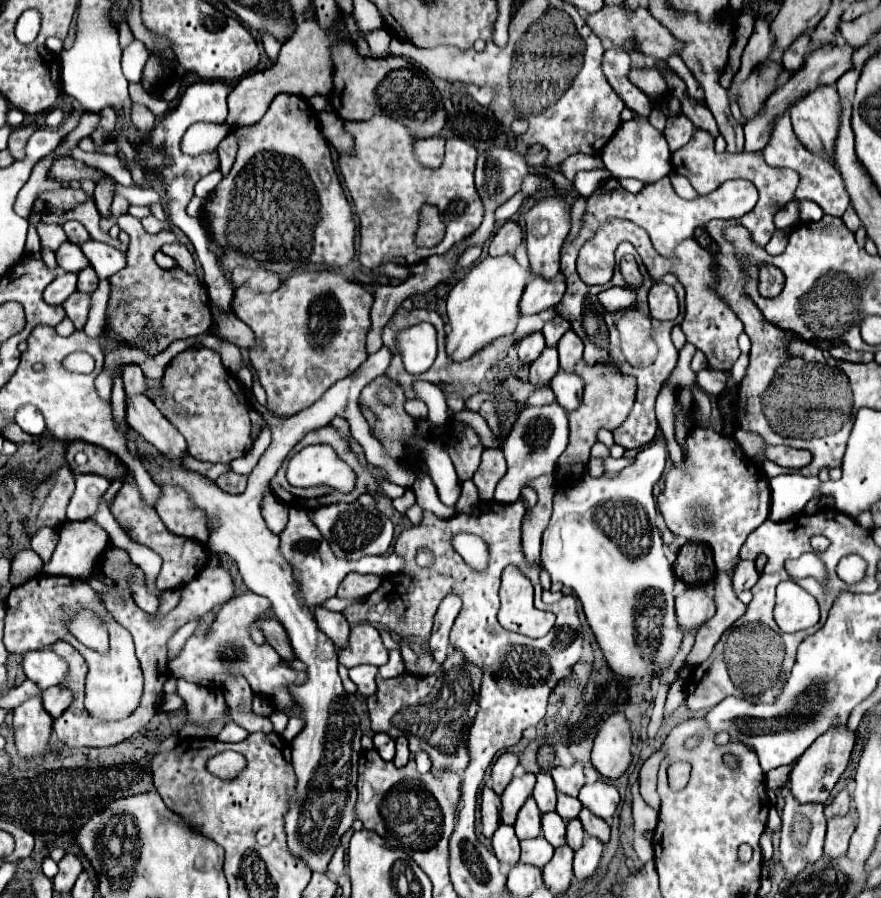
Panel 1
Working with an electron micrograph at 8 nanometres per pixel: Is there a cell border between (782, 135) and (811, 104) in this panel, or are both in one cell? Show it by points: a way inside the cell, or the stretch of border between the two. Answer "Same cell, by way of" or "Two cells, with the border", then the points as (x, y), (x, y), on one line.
Two cells, with the border (789, 113), (794, 133), (802, 142), (802, 145), (812, 153), (819, 156), (827, 156), (831, 164), (835, 164)

